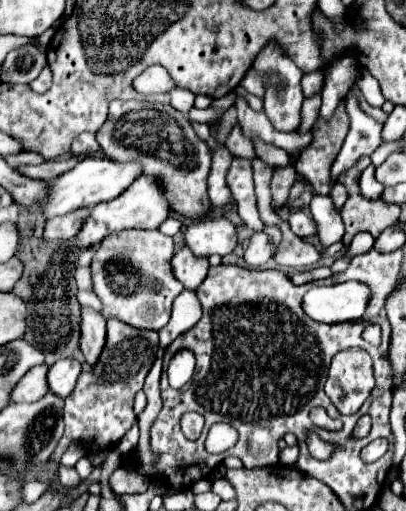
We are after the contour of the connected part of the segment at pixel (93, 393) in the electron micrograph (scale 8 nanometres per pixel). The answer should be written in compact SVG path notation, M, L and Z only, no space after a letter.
M108 318L108 336L102 358L90 374L78 378L76 388L66 398L64 406L64 424L66 432L58 442L50 460L60 462L60 456L70 442L82 442L88 448L88 454L98 450L112 450L120 438L134 426L134 396L144 386L144 378L150 372L158 352L158 332L138 330L118 318Z

